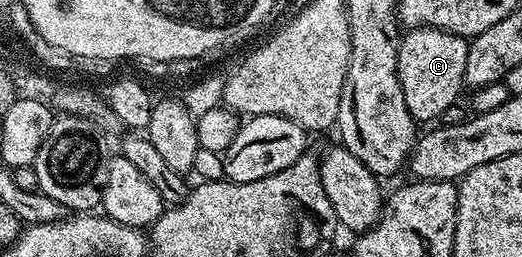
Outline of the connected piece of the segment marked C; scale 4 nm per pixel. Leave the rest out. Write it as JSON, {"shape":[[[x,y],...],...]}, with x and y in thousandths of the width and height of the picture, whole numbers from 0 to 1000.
{"shape":[[[791,109],[770,128],[761,272],[776,412],[784,412],[784,444],[797,475],[839,471],[852,424],[881,385],[879,354],[891,342],[895,175],[889,144],[843,109]]]}

